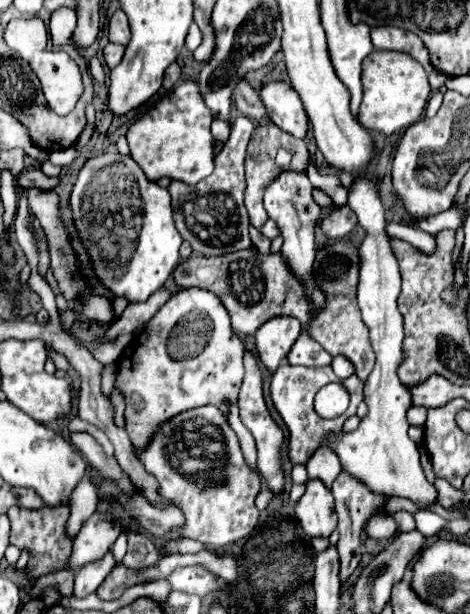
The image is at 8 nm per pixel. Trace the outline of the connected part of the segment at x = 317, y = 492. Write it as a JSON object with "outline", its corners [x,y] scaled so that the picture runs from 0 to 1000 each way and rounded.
{"outline":[[[681,780],[651,787],[651,803],[630,819],[630,842],[655,875],[702,875],[702,868],[711,865],[711,809]]]}

